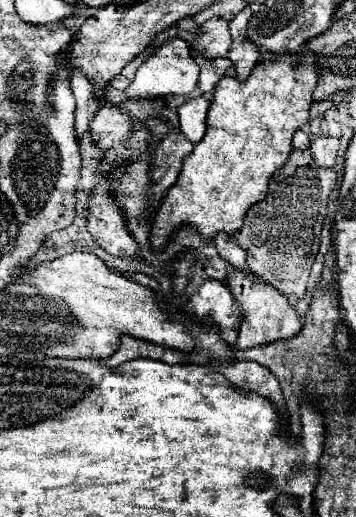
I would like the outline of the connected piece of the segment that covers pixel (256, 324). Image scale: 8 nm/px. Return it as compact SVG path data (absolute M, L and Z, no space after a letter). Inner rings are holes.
M233 269L231 273L227 273L227 287L233 293L233 297L241 303L243 321L241 321L239 339L237 339L239 349L257 347L257 345L277 341L277 339L289 339L301 331L303 325L295 307L287 301L287 297L283 297L283 293L279 293L271 285L265 285L265 281L261 281L255 273Z

